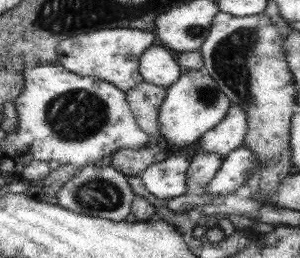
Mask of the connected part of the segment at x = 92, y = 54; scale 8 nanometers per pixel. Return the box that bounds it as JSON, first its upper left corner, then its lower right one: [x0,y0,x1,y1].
[57,29,159,92]

